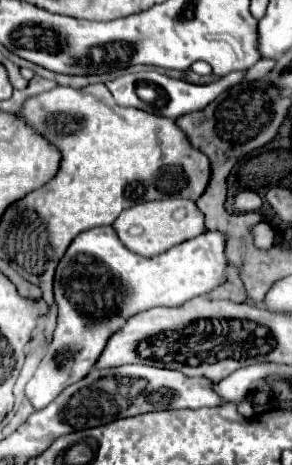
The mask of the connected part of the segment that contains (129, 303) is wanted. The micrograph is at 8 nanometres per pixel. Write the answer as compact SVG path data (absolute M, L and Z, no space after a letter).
M112 225L82 231L82 235L70 243L56 269L54 297L58 303L58 327L34 377L26 383L26 397L32 407L46 407L70 383L84 379L96 365L110 335L120 331L130 315L156 305L180 307L222 285L228 267L224 249L226 235L222 231L204 231L162 255L142 257L132 255L132 251L124 247Z

